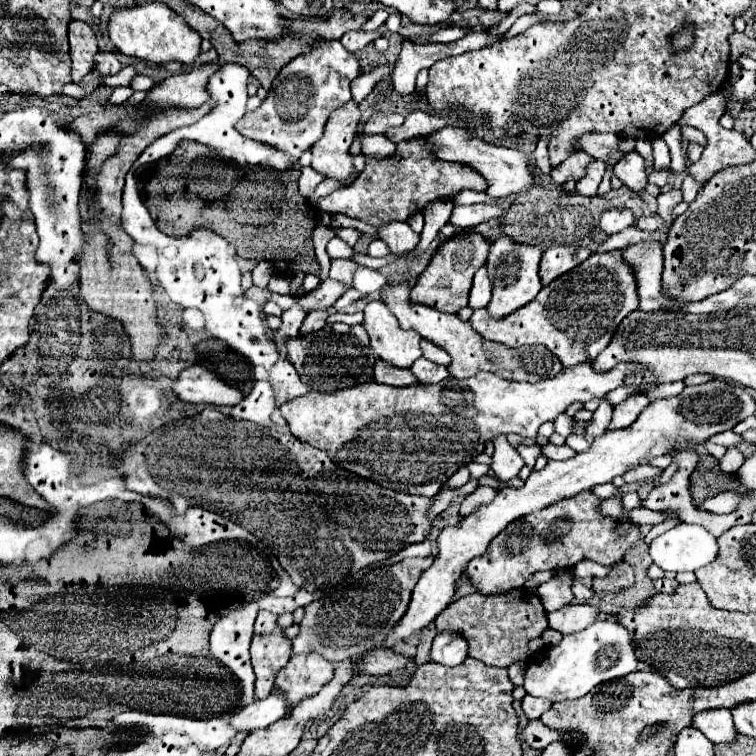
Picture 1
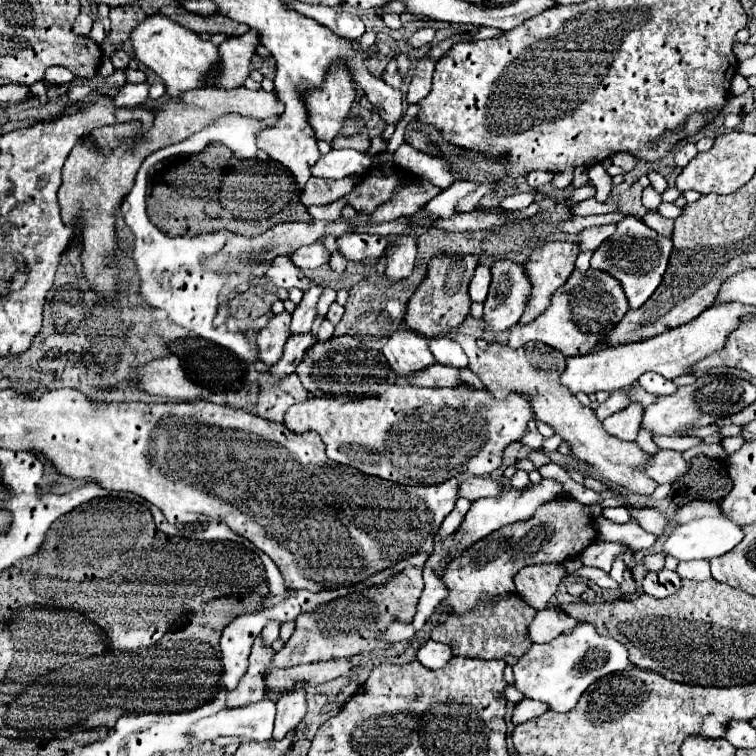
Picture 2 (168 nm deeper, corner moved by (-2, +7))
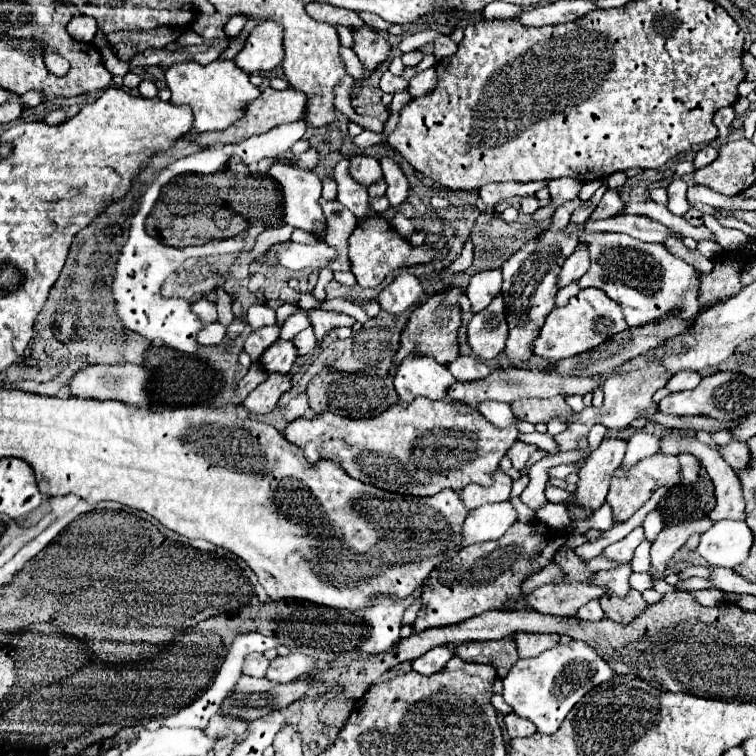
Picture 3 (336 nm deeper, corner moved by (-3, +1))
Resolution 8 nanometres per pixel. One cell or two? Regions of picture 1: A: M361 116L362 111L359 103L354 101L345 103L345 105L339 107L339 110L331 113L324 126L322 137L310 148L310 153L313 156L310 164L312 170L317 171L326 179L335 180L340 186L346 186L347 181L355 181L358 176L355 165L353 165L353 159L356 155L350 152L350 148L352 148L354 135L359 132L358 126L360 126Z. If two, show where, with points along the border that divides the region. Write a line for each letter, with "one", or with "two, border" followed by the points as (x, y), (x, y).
A: one

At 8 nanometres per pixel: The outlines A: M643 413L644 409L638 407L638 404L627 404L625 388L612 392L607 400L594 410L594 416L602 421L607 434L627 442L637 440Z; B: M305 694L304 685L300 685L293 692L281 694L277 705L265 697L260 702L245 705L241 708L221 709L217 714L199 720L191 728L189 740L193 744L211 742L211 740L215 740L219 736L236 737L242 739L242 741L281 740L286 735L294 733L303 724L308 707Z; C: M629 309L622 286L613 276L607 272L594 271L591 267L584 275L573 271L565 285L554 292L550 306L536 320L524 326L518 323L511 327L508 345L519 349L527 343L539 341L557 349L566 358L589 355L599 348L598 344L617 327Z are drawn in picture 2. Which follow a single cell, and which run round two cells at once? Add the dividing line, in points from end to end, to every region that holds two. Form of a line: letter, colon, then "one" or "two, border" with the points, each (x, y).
A: two, border (627, 404), (624, 408), (615, 411), (601, 420)
B: two, border (276, 705), (271, 732), (272, 738)
C: one

